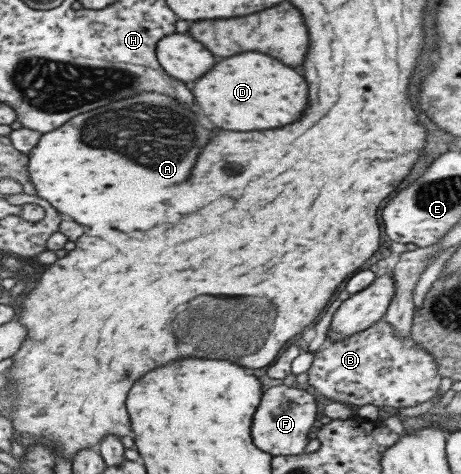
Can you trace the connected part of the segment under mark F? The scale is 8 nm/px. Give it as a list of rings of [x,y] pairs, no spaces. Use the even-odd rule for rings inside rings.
[[[291,380],[268,388],[254,416],[255,444],[273,456],[302,455],[311,442],[311,428],[317,414],[317,402],[307,390],[299,390]]]

